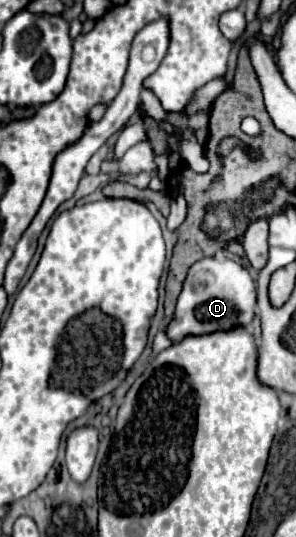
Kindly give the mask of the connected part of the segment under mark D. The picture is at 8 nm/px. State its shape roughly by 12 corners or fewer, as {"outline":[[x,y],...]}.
{"outline":[[232,258],[198,260],[172,342],[246,328],[256,280]]}

